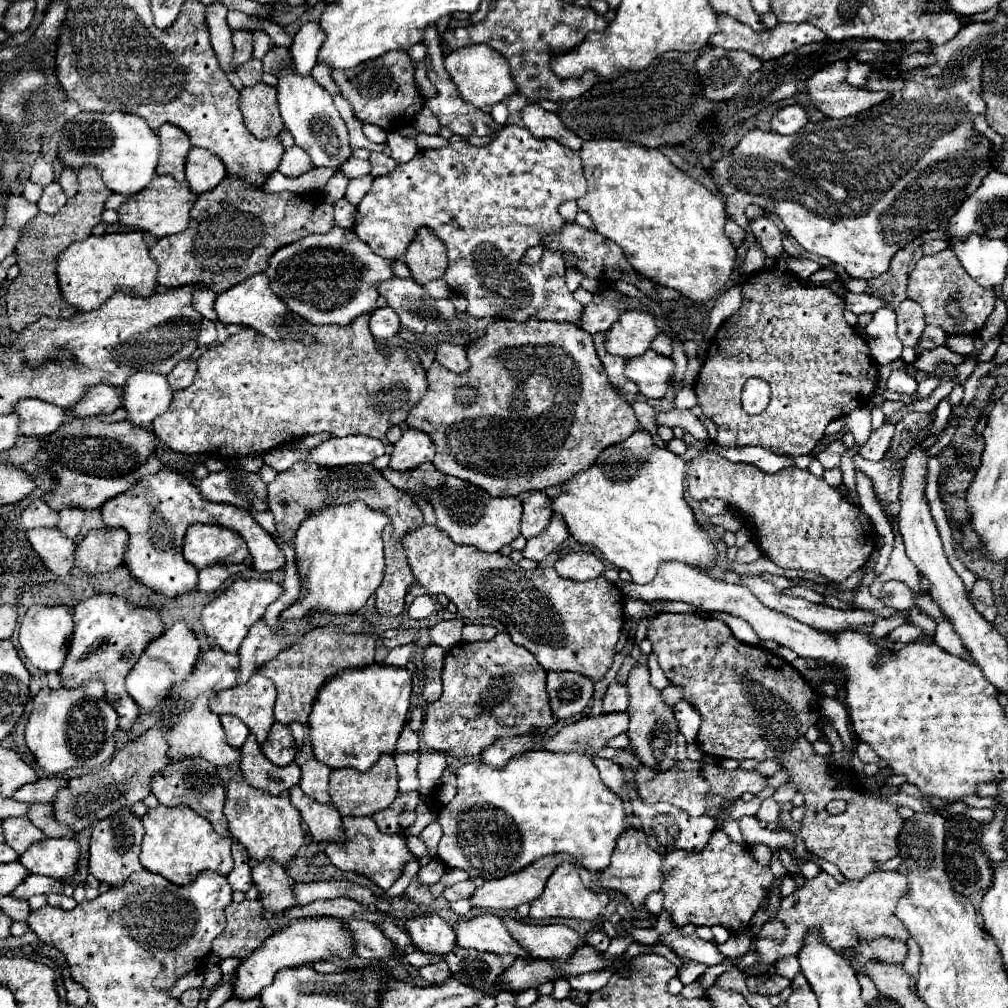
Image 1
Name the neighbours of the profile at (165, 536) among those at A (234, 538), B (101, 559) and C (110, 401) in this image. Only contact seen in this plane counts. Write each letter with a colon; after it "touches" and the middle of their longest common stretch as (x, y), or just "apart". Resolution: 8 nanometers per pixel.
A: touches (214, 524)
B: touches (128, 539)
C: apart

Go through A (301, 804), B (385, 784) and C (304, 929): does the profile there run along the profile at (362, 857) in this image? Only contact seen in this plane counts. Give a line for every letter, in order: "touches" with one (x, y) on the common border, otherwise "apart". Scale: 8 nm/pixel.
A: touches (343, 834)
B: touches (357, 816)
C: apart

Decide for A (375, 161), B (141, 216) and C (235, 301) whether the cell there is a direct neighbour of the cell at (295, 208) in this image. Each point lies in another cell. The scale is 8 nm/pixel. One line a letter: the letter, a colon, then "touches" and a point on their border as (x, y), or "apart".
A: apart
B: touches (188, 223)
C: touches (240, 281)

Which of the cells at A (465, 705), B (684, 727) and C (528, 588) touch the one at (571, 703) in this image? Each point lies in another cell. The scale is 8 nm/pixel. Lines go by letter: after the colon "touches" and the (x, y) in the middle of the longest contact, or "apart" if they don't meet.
A: touches (549, 697)
B: apart
C: touches (573, 671)

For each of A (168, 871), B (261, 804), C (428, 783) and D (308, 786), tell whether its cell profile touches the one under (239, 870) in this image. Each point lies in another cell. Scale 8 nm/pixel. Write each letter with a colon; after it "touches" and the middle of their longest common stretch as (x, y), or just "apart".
A: touches (232, 858)
B: touches (245, 849)
C: apart
D: apart

